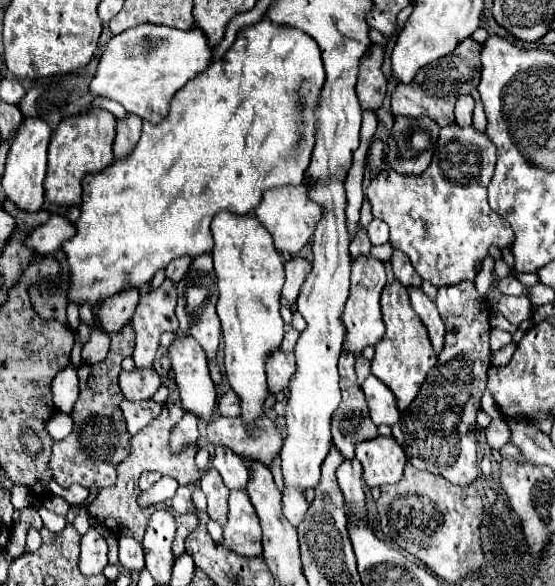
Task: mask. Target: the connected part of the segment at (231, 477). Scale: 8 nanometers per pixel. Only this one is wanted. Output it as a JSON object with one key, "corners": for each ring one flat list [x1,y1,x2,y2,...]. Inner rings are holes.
{"corners":[[215,447,213,459,211,459,211,467,215,467,219,471,219,475,223,477,223,483,227,485,227,489,237,489,237,487,245,487,247,485,247,467,243,465,243,459,233,453,227,447]]}

